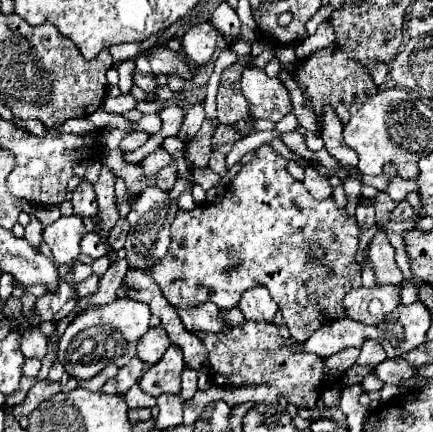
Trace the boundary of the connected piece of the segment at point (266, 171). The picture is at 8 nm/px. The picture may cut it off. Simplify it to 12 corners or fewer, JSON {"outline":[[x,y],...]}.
{"outline":[[271,144],[177,212],[173,308],[265,286],[291,336],[347,316],[361,228]]}

